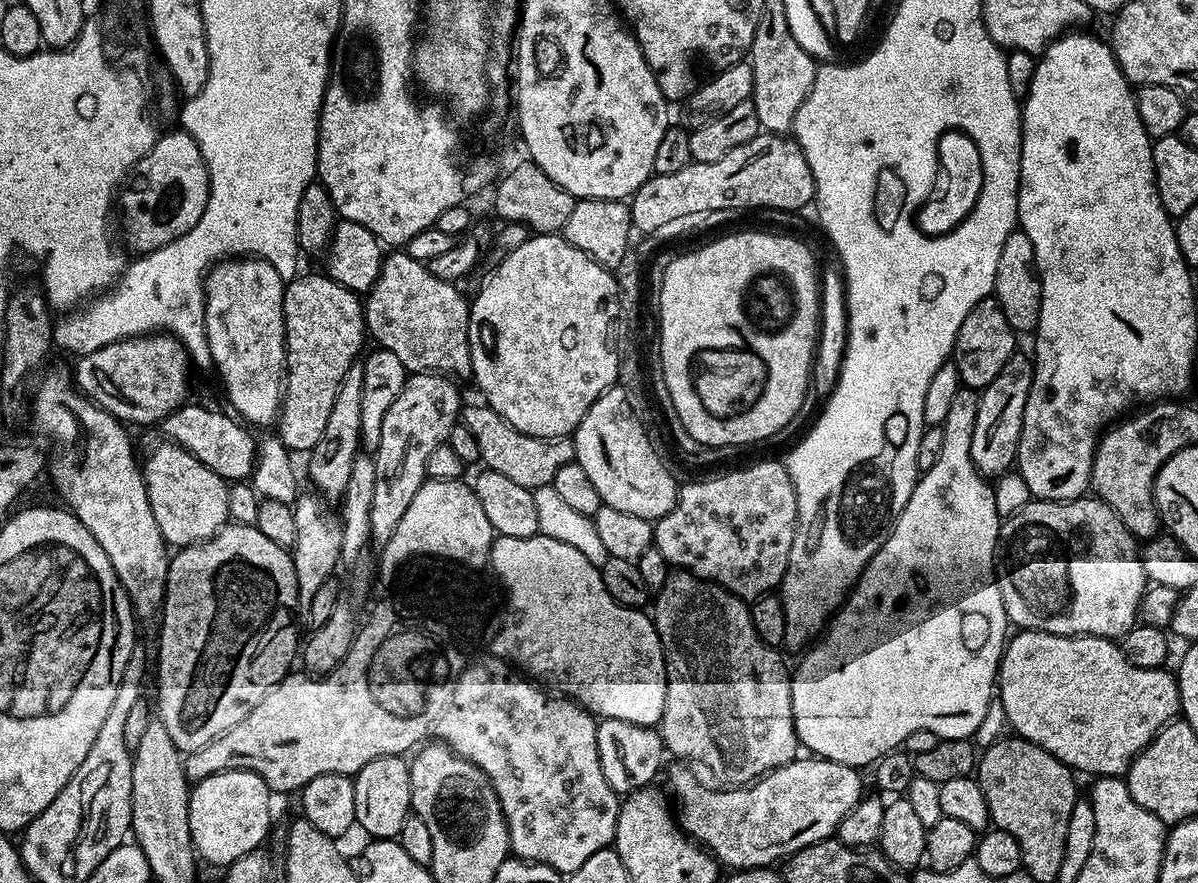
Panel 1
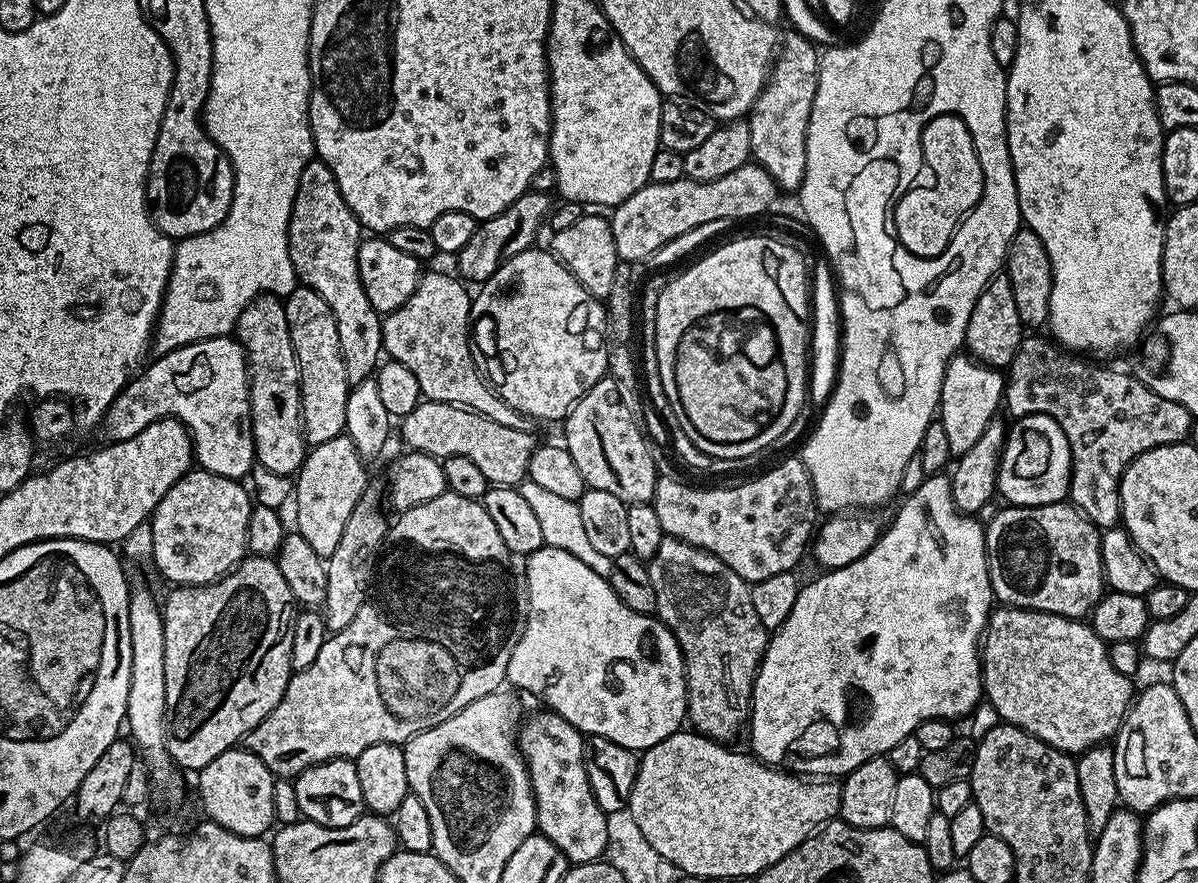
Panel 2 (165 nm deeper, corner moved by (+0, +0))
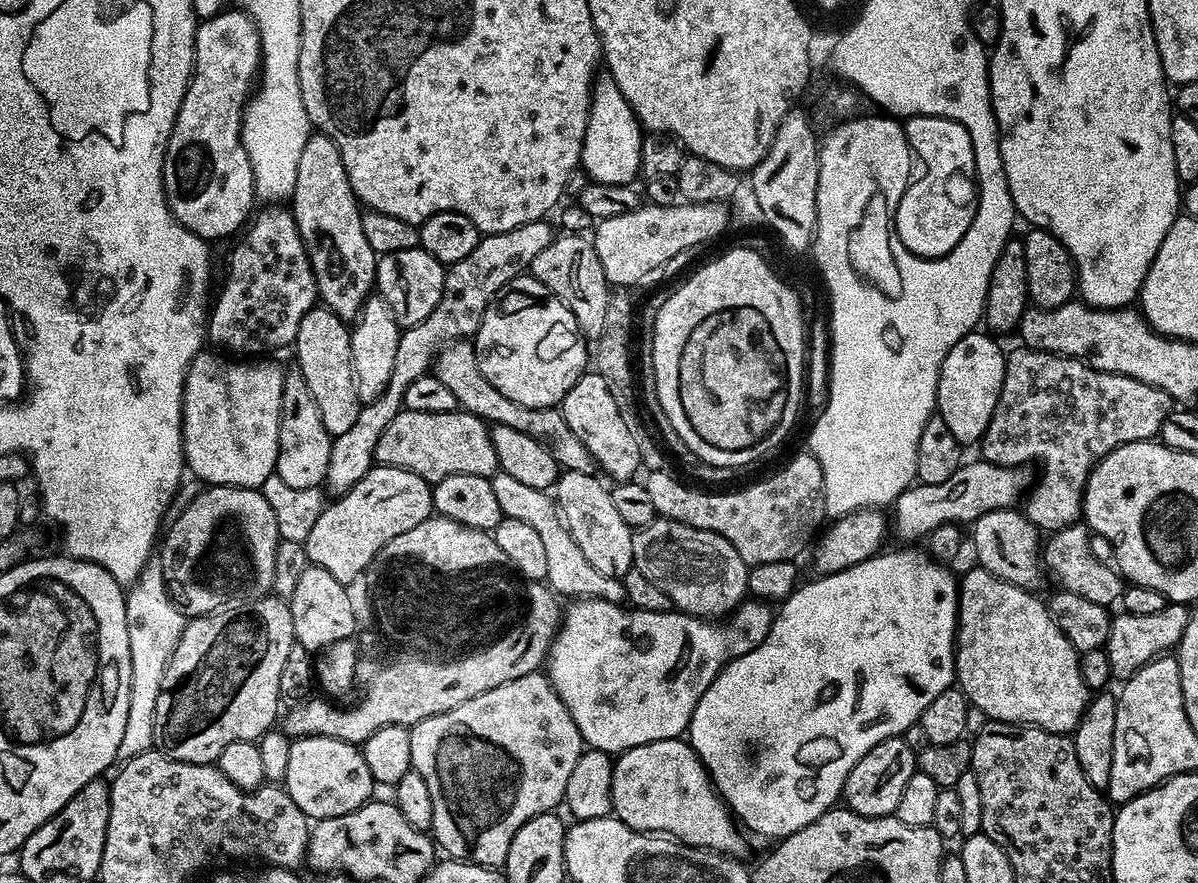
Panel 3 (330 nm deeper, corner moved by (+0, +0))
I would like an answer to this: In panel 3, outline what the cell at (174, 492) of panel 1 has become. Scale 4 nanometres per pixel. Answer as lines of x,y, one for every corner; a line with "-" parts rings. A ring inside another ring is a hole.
205,487
204,493
194,498
184,513
177,520
171,521
169,528
172,529
163,533
158,558
162,562
162,574
166,578
168,593
180,605
185,617
208,616
233,606
244,606
273,591
276,552
281,548
282,539
274,512
260,490

